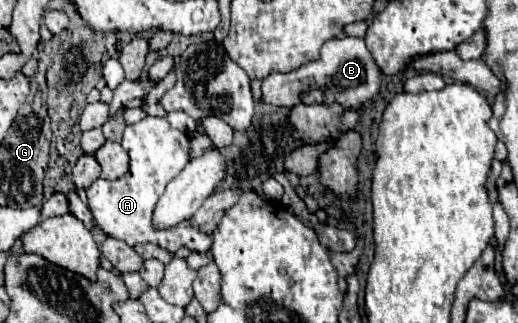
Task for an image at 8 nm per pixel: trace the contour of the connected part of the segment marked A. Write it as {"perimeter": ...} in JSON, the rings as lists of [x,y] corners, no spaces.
{"perimeter":[[[148,116],[134,126],[126,126],[122,148],[130,156],[130,170],[118,180],[96,180],[88,190],[88,206],[92,206],[92,214],[102,228],[104,234],[124,240],[126,244],[146,244],[154,242],[168,252],[176,252],[180,246],[186,246],[194,252],[208,252],[210,250],[210,234],[202,234],[190,226],[190,220],[170,228],[170,230],[156,230],[152,228],[152,212],[162,196],[166,184],[180,174],[180,170],[188,164],[190,154],[190,138],[188,134],[172,128],[166,118]]]}

